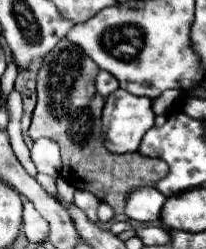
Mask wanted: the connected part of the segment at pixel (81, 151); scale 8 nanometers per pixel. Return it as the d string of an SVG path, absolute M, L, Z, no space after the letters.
M63 39L59 41L43 59L39 77L37 77L37 107L31 117L29 135L33 141L49 137L61 147L61 177L75 189L93 193L97 199L109 203L115 209L115 215L121 213L125 195L133 187L155 185L167 175L167 163L161 159L151 159L145 155L109 153L101 143L101 109L105 97L95 91L95 75L99 67L93 59L85 55L79 45Z

